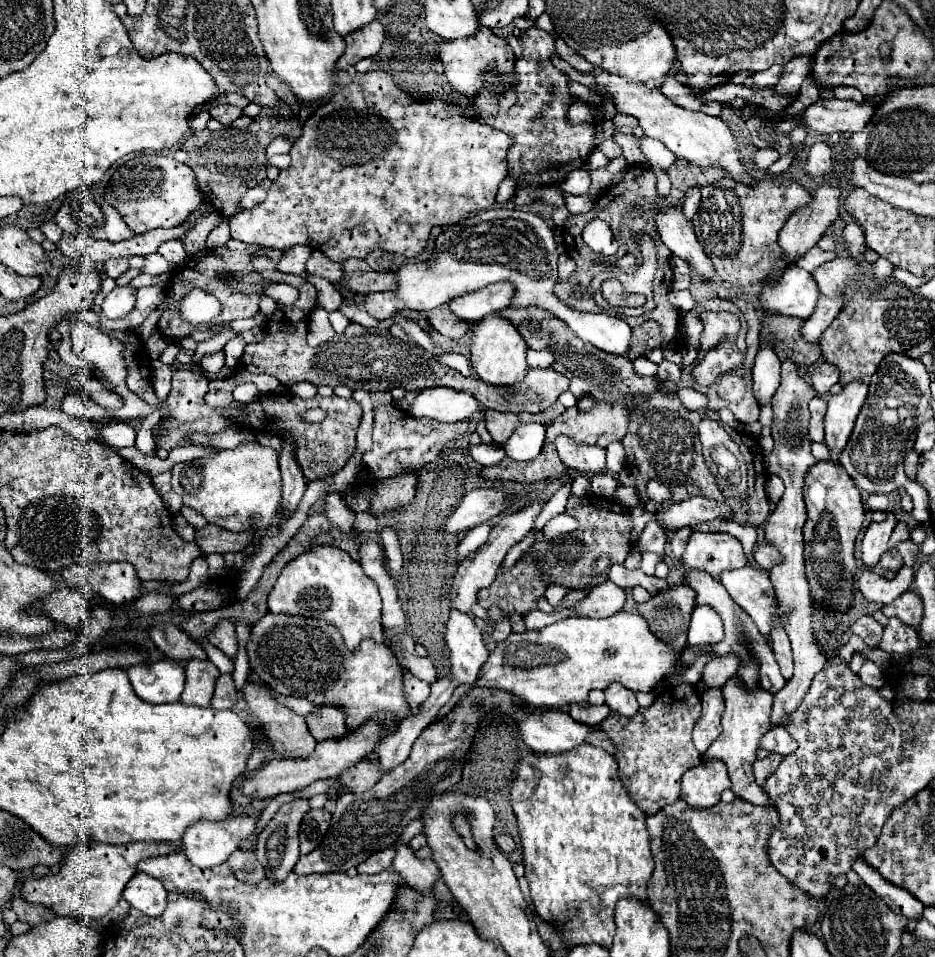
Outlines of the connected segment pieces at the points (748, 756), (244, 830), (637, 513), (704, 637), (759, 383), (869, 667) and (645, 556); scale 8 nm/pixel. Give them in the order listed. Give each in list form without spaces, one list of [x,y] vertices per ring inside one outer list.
[[[734,674],[724,684],[722,694],[724,694],[724,704],[726,704],[726,712],[722,716],[722,728],[724,730],[722,730],[720,738],[712,744],[714,746],[714,754],[718,754],[718,758],[722,762],[730,764],[728,766],[730,768],[730,780],[732,780],[732,790],[736,794],[742,794],[744,800],[754,802],[754,804],[772,804],[764,796],[764,790],[754,780],[752,762],[756,760],[758,740],[770,728],[770,712],[772,712],[774,694],[770,690],[764,690],[762,686],[754,686],[754,688],[744,686],[744,682],[738,678],[738,674]]]
[[[232,814],[220,822],[198,822],[186,830],[182,838],[182,852],[200,868],[218,866],[242,840],[254,834],[256,822],[258,820],[248,814]]]
[[[638,506],[638,508],[632,508],[630,516],[632,516],[632,524],[634,524],[632,526],[632,540],[638,540],[640,534],[642,534],[642,530],[644,530],[644,526],[650,520],[654,520],[654,514],[648,512],[644,506]]]
[[[694,606],[688,628],[688,644],[706,646],[720,642],[722,638],[724,638],[724,628],[716,610],[710,606]]]
[[[760,342],[758,356],[752,368],[754,376],[754,396],[760,406],[770,404],[772,396],[780,386],[780,358],[774,354],[768,342]]]
[[[866,662],[862,666],[862,670],[858,672],[858,676],[862,678],[862,682],[866,682],[870,686],[876,686],[876,688],[884,686],[884,678],[880,678],[880,674],[882,674],[882,670],[876,664],[872,664],[872,662]]]
[[[642,552],[642,560],[640,560],[640,568],[642,568],[642,572],[648,574],[648,576],[654,574],[658,560],[662,560],[662,558],[656,556],[656,554],[652,554],[652,552]]]

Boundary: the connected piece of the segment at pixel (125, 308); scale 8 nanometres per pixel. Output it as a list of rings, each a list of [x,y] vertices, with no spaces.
[[[126,284],[126,286],[116,286],[102,302],[102,312],[108,316],[108,318],[122,318],[126,314],[130,314],[134,310],[134,304],[136,304],[136,290]]]

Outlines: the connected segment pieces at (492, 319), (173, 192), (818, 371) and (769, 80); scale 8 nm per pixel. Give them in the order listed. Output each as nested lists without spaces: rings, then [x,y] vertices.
[[[492,312],[486,318],[478,320],[472,326],[472,336],[470,336],[470,362],[472,368],[476,370],[478,378],[490,384],[514,384],[520,382],[528,370],[526,364],[526,342],[516,330],[516,326],[502,318],[500,312]]]
[[[138,154],[118,166],[106,184],[104,196],[110,206],[114,206],[124,222],[134,232],[148,232],[154,228],[174,228],[182,224],[192,210],[202,202],[200,188],[196,186],[196,178],[192,168],[176,162],[168,156],[158,154]]]
[[[818,364],[814,370],[812,370],[812,376],[810,376],[810,384],[812,384],[812,388],[816,390],[816,394],[818,396],[824,396],[824,394],[828,394],[830,392],[830,388],[838,382],[838,370],[836,370],[836,366],[832,366],[832,364]]]
[[[774,64],[774,66],[770,66],[768,70],[752,72],[752,74],[750,74],[750,78],[752,78],[752,80],[754,80],[754,84],[756,84],[756,86],[760,86],[760,88],[772,88],[772,86],[778,82],[780,72],[782,72],[782,66]]]

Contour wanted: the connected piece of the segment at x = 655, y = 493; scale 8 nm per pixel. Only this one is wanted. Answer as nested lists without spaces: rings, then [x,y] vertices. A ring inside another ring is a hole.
[[[650,480],[650,482],[648,482],[648,496],[650,496],[654,502],[664,502],[664,500],[670,498],[670,490],[668,490],[664,484],[660,484],[660,482],[656,482],[656,480]]]

